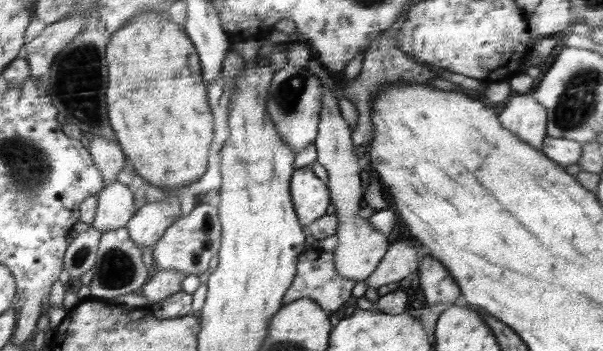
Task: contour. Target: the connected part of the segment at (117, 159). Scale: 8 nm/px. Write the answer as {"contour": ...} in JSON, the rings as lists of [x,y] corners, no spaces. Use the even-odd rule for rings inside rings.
{"contour":[[[102,136],[94,137],[90,145],[94,161],[105,174],[106,186],[117,182],[118,172],[125,167],[127,159],[121,145],[118,145],[114,140],[106,140]]]}

